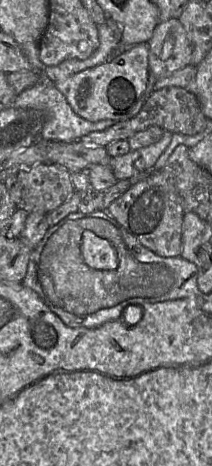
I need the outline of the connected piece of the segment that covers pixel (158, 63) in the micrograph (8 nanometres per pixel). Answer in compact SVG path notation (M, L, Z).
M179 19L159 22L148 44L149 74L155 80L167 78L191 64L192 44Z

